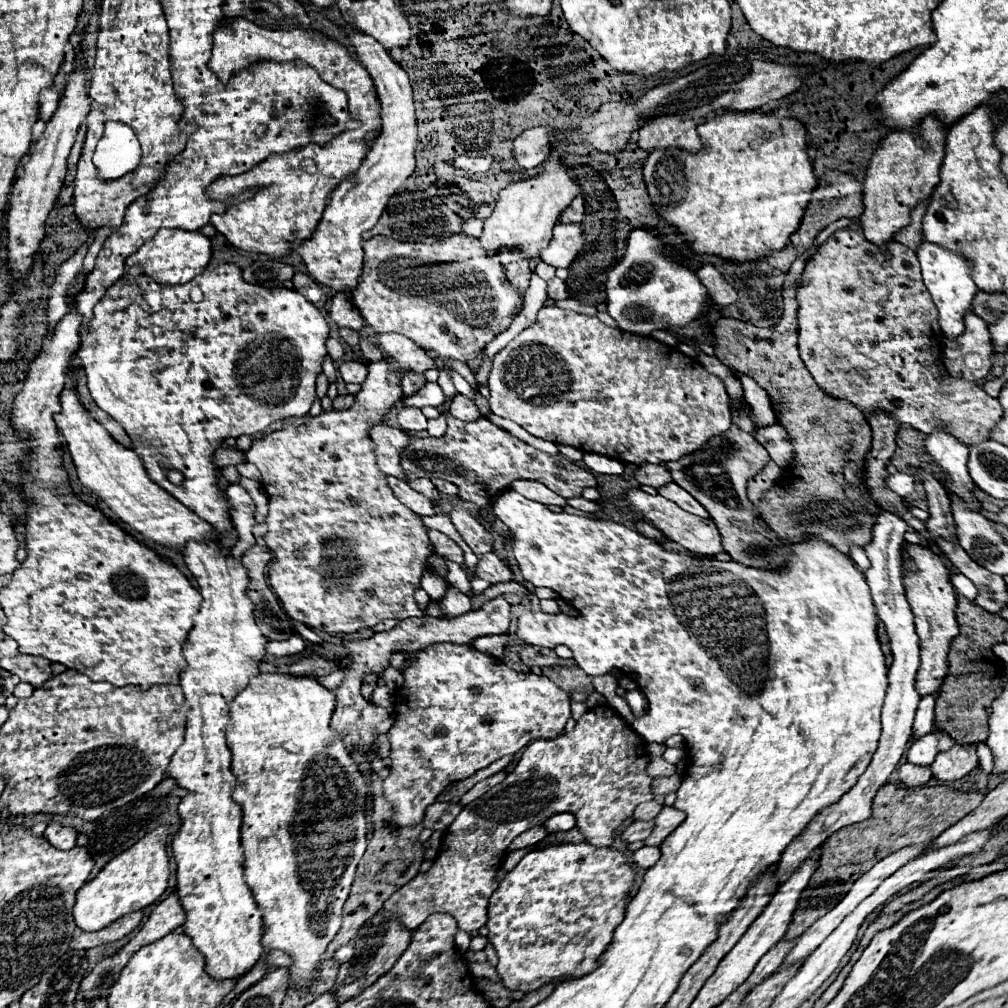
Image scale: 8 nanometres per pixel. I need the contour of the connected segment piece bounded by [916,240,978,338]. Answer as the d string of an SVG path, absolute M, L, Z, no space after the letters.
M922 240L918 244L918 260L922 266L922 278L924 284L928 288L928 292L932 294L934 304L938 306L940 312L940 328L946 334L946 338L956 338L964 332L964 322L962 316L966 314L966 310L970 310L972 300L976 296L976 284L972 284L972 264L966 256L960 256L960 252L952 252L946 248L940 248L938 244L926 242Z

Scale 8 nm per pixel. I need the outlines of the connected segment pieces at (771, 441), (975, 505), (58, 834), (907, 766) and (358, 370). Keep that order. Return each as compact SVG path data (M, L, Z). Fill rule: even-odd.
M778 422L772 426L758 428L754 432L756 440L766 448L770 458L780 466L780 468L792 468L794 464L794 452L792 452L792 440L786 432L786 428Z
M936 430L926 440L926 450L932 460L938 464L940 474L944 478L944 486L958 494L972 510L980 508L980 502L972 496L974 482L968 476L968 448L960 444L952 434L944 430Z
M58 822L50 824L44 832L44 838L58 850L70 850L76 846L76 830L70 826L62 826Z
M904 762L898 768L898 780L904 782L906 786L924 786L930 778L932 778L930 768L924 768L924 766L918 766L918 764Z
M342 362L340 364L340 376L344 378L344 382L358 382L362 384L366 378L366 364L362 362Z

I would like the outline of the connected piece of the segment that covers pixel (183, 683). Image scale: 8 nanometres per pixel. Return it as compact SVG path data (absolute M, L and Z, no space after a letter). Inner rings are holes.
M188 542L182 548L184 562L188 570L194 574L200 594L202 594L202 624L194 626L188 634L188 646L184 650L188 666L180 674L180 688L184 690L184 698L190 706L190 714L186 720L186 734L184 744L174 752L168 764L168 776L176 778L178 784L190 790L188 796L180 800L178 812L182 818L182 826L172 840L172 852L176 860L176 894L180 904L186 912L186 920L182 924L184 934L192 938L192 944L204 954L206 970L216 980L234 978L256 964L256 960L264 954L260 944L262 934L262 912L258 910L254 896L244 882L244 868L242 868L242 844L240 844L240 824L242 824L242 810L232 800L232 782L234 774L230 772L230 750L226 746L226 730L228 730L228 700L232 700L240 688L244 688L256 674L258 662L264 658L264 644L266 636L254 622L254 604L244 594L248 586L248 574L240 562L220 552L218 542L196 544Z

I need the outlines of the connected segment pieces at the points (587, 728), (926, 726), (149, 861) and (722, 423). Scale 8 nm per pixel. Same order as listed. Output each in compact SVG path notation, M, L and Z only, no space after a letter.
M608 704L596 706L588 710L574 726L572 732L564 732L558 738L552 740L536 740L532 742L522 758L518 760L516 768L492 790L488 790L484 796L476 798L468 806L462 808L462 812L456 816L456 820L448 826L444 832L442 846L438 850L438 858L434 860L432 868L424 874L416 874L406 886L396 890L384 904L386 910L392 910L398 914L400 922L408 930L416 930L430 914L436 912L448 912L456 918L458 926L466 932L476 932L480 926L486 924L486 908L488 898L496 890L496 870L500 868L506 846L522 832L540 826L546 818L570 812L576 816L576 826L582 830L584 838L592 846L610 846L620 824L632 816L634 808L642 802L652 800L650 784L652 780L646 776L646 742L632 730L628 722L622 720L622 716Z
M922 696L914 718L914 736L918 738L928 734L932 730L932 722L934 722L934 696Z
M168 826L154 828L152 832L148 832L148 836L144 836L132 848L128 848L128 852L122 852L120 856L112 858L112 864L106 864L96 878L86 882L78 890L72 916L80 930L100 930L128 912L136 912L150 906L164 894L170 876L166 838Z
M544 306L538 312L538 318L532 326L524 328L510 344L506 344L494 358L492 370L488 376L488 388L490 388L490 410L502 418L508 418L516 424L520 424L526 432L530 432L536 438L544 438L554 444L568 444L582 452L596 452L610 456L620 462L630 464L660 464L666 460L678 460L680 456L686 456L694 450L698 450L706 440L710 440L716 434L722 434L730 428L730 412L728 412L728 394L724 388L724 382L710 374L704 366L700 366L694 358L684 356L680 350L670 348L650 336L636 336L630 332L622 332L620 328L610 328L602 324L596 316L584 316L572 310L562 310L558 306Z

